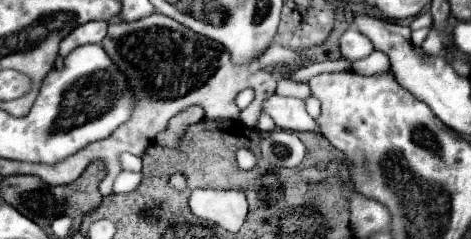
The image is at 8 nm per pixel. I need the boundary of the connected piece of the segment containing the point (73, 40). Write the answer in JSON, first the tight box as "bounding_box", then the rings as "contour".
{"bounding_box":[59,22,107,58],"contour":[[[87,22],[83,26],[79,26],[77,30],[73,30],[59,48],[59,54],[65,58],[71,50],[75,50],[77,46],[83,44],[101,44],[101,40],[107,34],[107,22]]]}

